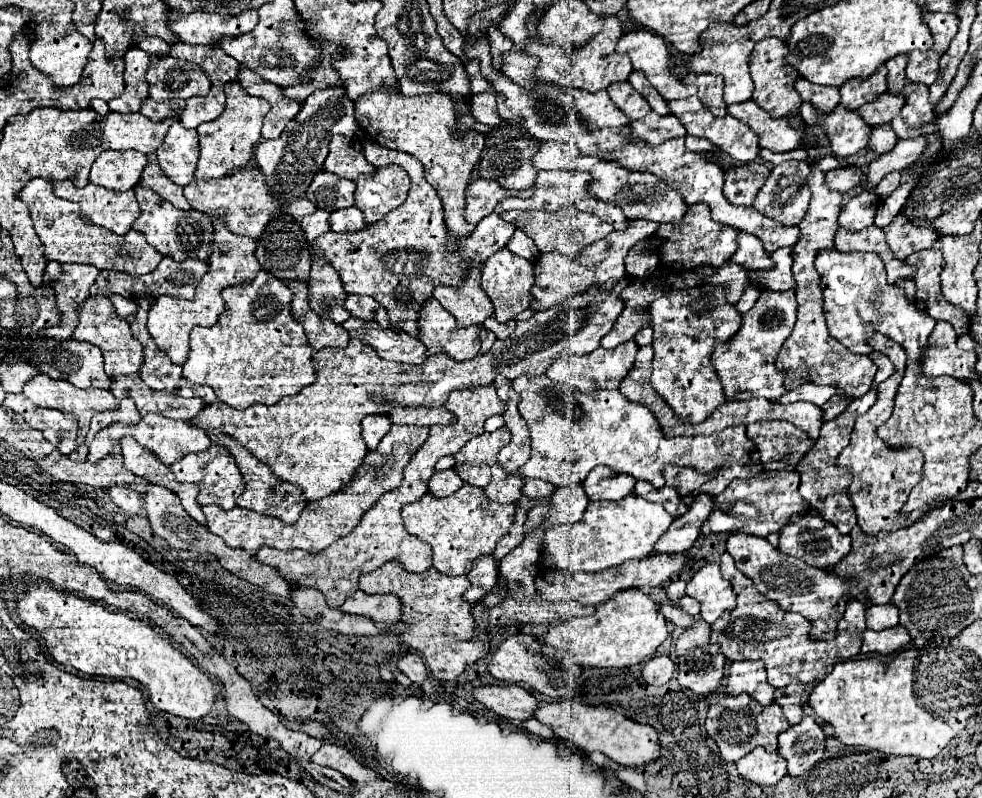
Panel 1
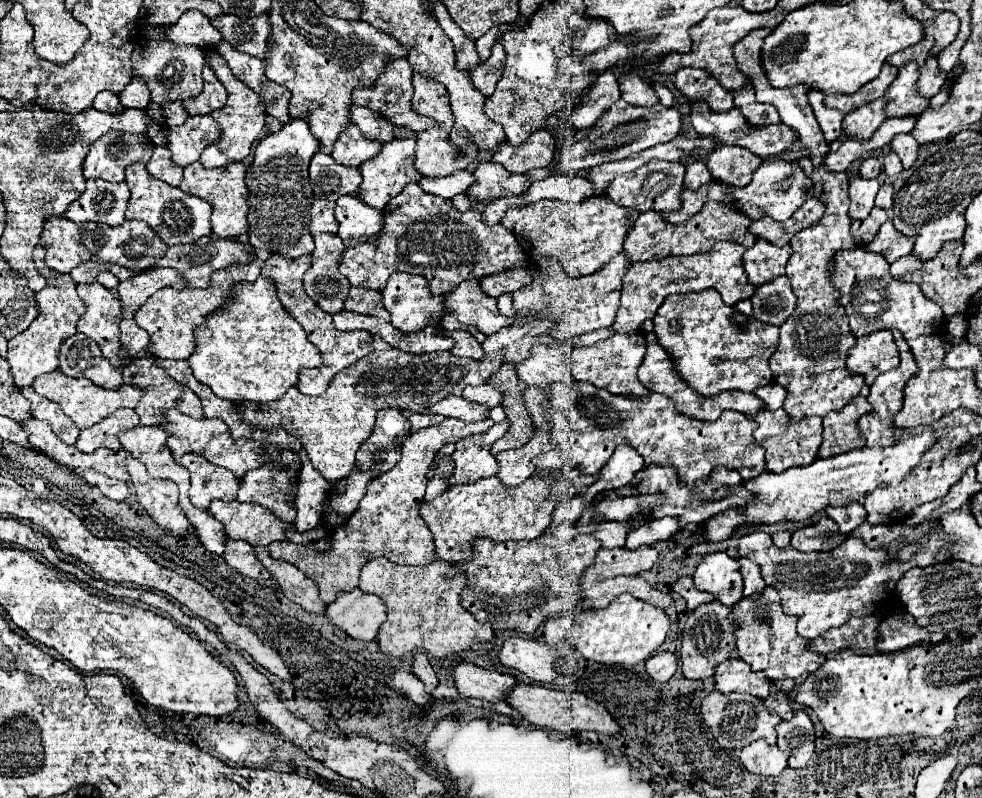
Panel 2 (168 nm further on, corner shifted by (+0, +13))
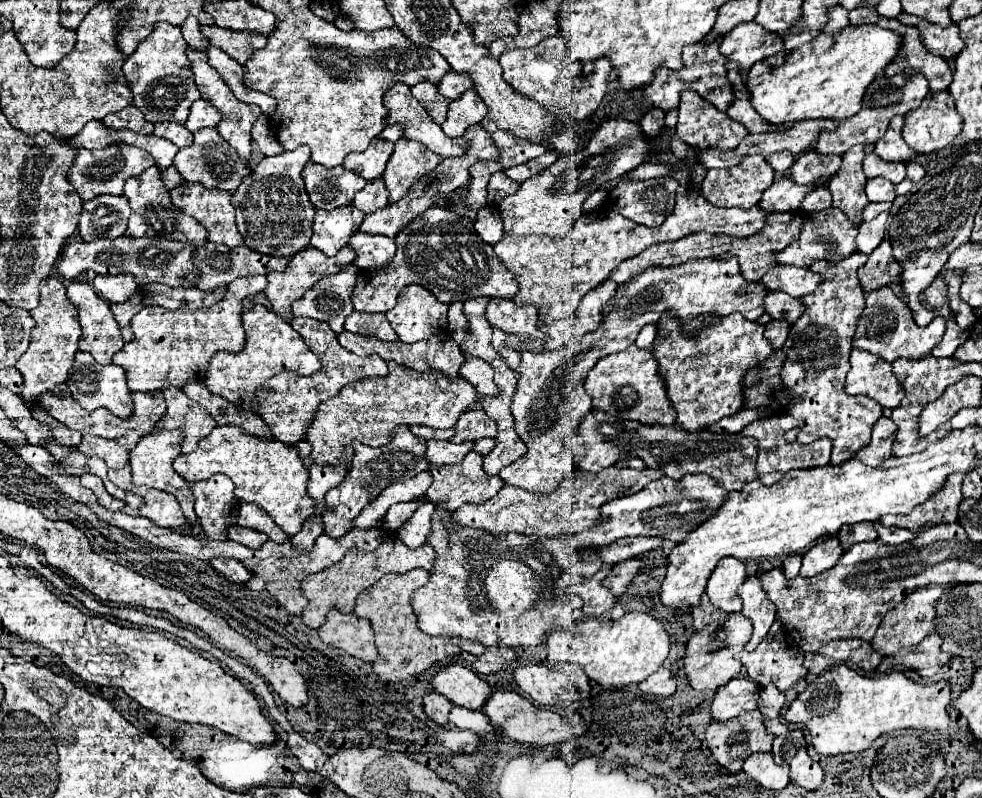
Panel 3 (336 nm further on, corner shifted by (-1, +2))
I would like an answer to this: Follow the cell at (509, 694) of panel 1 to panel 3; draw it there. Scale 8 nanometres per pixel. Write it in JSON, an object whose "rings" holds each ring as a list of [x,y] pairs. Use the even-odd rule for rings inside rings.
{"rings":[[[448,665],[438,669],[436,677],[432,677],[432,687],[436,693],[450,699],[454,705],[462,705],[468,709],[482,709],[492,695],[492,685],[480,679],[474,671],[462,665]]]}

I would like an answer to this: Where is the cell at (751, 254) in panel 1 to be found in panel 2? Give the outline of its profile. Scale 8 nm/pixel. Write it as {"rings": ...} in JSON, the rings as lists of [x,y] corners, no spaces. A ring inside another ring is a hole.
{"rings":[[[757,238],[755,246],[747,248],[743,254],[745,272],[751,284],[761,286],[769,280],[775,280],[777,276],[783,276],[791,254],[791,246],[775,248],[775,244],[767,244],[767,240]]]}

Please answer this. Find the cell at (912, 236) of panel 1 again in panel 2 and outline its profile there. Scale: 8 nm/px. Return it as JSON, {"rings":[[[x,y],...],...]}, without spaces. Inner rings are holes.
{"rings":[[[887,220],[877,236],[871,240],[871,244],[865,246],[867,252],[875,252],[875,254],[883,254],[885,260],[889,264],[893,264],[895,260],[899,260],[901,256],[907,256],[911,252],[911,240],[907,240],[907,236],[903,236],[901,232],[897,232],[891,224],[891,220]]]}

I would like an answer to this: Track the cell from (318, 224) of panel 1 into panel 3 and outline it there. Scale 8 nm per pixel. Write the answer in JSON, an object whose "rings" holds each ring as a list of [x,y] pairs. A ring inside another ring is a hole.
{"rings":[[[354,205],[336,207],[334,211],[318,209],[312,225],[312,241],[310,245],[320,249],[326,255],[336,255],[360,229],[360,223],[364,221],[364,213],[356,211]]]}

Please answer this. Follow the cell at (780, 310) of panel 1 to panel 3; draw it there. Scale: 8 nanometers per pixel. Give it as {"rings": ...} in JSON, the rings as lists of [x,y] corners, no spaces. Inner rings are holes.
{"rings":[[[770,291],[764,299],[764,305],[766,305],[766,313],[772,319],[780,319],[790,325],[796,323],[796,319],[804,313],[804,305],[796,297],[790,297],[788,293],[782,291]]]}

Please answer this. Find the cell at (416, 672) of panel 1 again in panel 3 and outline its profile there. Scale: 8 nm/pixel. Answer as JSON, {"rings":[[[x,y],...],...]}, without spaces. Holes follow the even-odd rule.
{"rings":[[[440,693],[424,695],[424,711],[438,725],[444,725],[448,721],[450,709],[452,709],[452,703],[448,703],[448,699],[444,699],[444,695],[440,695]]]}

